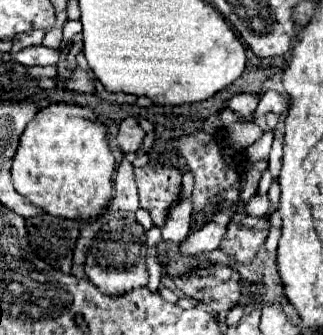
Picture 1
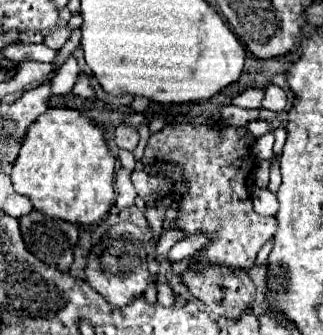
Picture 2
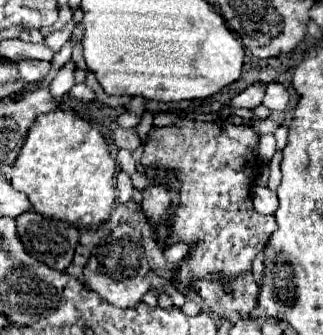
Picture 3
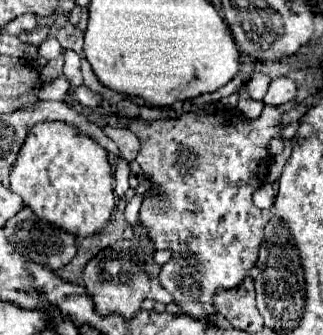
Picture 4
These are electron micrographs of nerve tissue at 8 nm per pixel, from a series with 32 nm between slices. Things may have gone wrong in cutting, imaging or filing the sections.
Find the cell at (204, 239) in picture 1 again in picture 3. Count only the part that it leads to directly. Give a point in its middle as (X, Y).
(175, 253)

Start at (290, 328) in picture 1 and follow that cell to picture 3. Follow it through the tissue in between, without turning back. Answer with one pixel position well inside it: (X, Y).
(271, 333)

